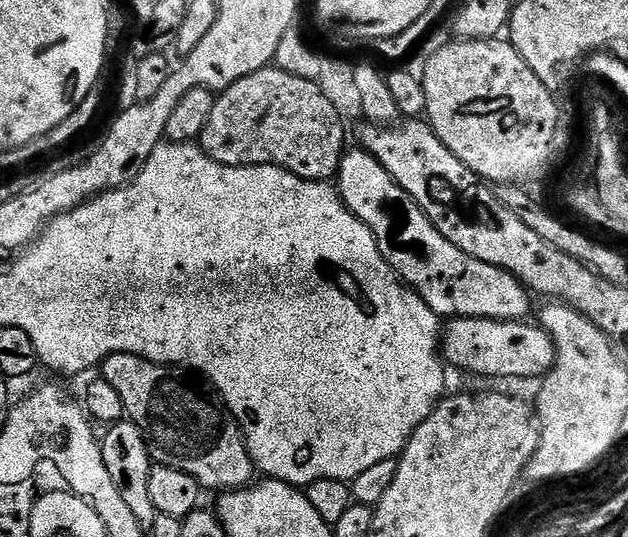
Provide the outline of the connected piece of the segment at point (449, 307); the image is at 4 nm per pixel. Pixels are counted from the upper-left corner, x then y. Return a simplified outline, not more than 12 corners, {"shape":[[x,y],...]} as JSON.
{"shape":[[361,149],[336,186],[438,316],[522,321],[516,276],[452,245]]}

